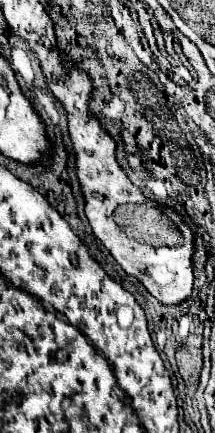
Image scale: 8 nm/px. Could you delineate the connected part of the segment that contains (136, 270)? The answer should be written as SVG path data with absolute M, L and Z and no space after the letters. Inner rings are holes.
M88 98L86 100L58 100L58 102L62 102L66 116L68 116L68 132L70 132L72 148L76 154L76 178L82 188L82 196L86 202L84 212L86 212L86 218L90 222L92 230L94 230L94 236L110 250L110 254L126 270L126 274L138 278L142 282L142 286L154 298L158 298L162 304L180 304L182 300L186 300L190 296L192 282L194 282L192 264L190 264L190 256L194 251L193 231L174 212L170 217L168 210L164 214L164 210L152 208L152 214L150 214L150 200L140 202L140 200L144 200L144 196L126 178L126 174L118 166L118 162L114 158L116 144L106 134L106 130L102 130L96 116L90 114ZM130 202L140 202L140 204L130 204ZM120 204L130 204L130 232L128 232L128 236L134 236L136 240L128 238L126 232L114 222L112 214L114 214L116 206L120 206ZM140 240L144 240L144 242L140 242ZM148 244L168 244L168 246L176 244L176 246L154 248Z

